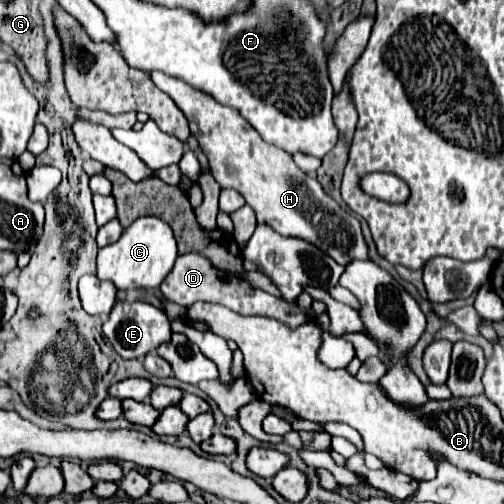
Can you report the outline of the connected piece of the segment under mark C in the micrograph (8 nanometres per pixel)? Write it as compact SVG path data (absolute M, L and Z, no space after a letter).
M139 217L127 229L123 229L119 241L99 249L97 277L111 281L117 289L155 289L173 269L177 259L177 247L171 227L159 217Z

